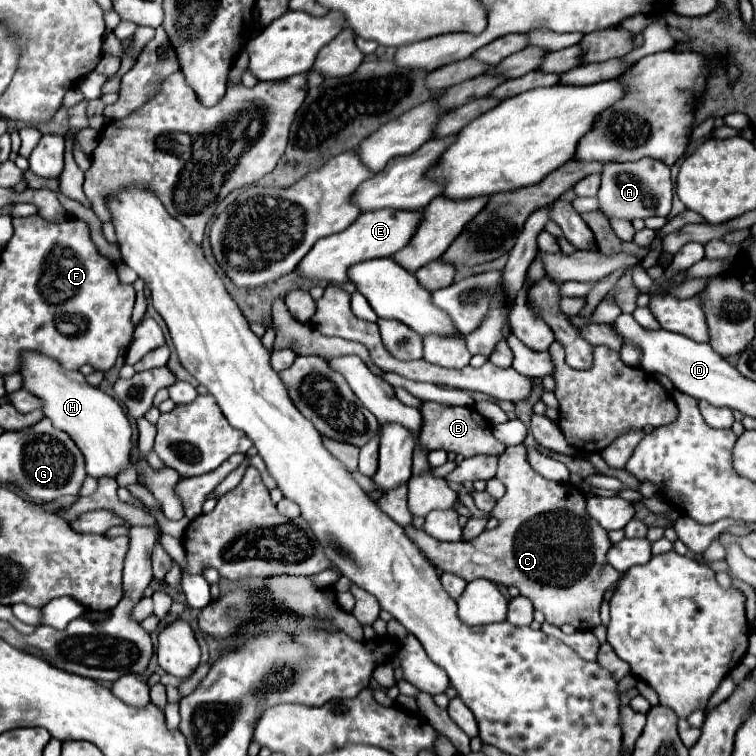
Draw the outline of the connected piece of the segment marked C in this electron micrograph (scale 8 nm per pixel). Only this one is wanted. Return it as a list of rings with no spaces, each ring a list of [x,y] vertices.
[[[514,445],[506,447],[502,455],[498,455],[498,473],[496,477],[506,485],[506,495],[496,503],[492,517],[498,519],[498,527],[492,531],[484,531],[480,537],[472,541],[458,543],[440,543],[426,535],[422,529],[412,525],[404,527],[404,533],[418,545],[418,549],[432,561],[436,569],[450,571],[466,581],[488,579],[494,583],[502,583],[506,587],[516,585],[520,595],[528,597],[534,603],[536,611],[542,611],[546,621],[560,627],[570,623],[578,631],[592,631],[600,625],[600,603],[604,599],[606,589],[620,577],[614,567],[606,563],[606,551],[612,547],[606,531],[586,515],[586,495],[572,483],[558,483],[538,475],[526,461],[526,447]]]

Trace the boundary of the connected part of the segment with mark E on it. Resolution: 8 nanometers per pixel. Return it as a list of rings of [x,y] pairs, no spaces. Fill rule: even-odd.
[[[380,209],[380,211],[368,211],[360,215],[348,229],[342,233],[322,237],[314,247],[306,253],[302,263],[296,267],[296,273],[304,279],[312,281],[326,281],[326,283],[344,283],[348,281],[348,269],[354,263],[362,263],[376,257],[390,257],[396,251],[400,251],[410,237],[414,235],[414,229],[418,227],[422,211],[394,211],[394,209]]]

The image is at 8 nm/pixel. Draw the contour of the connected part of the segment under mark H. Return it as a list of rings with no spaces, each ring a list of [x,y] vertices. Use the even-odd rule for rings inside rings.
[[[22,351],[22,389],[42,401],[44,415],[54,427],[66,431],[78,445],[86,459],[86,471],[92,477],[116,477],[120,469],[130,465],[132,427],[120,403],[98,387],[86,383],[80,371],[64,371],[56,359],[42,355],[40,351]]]

